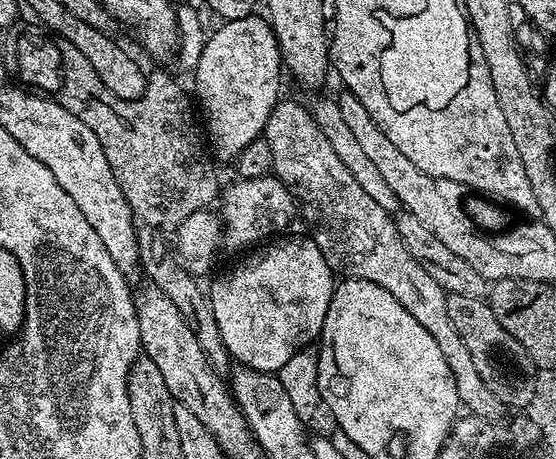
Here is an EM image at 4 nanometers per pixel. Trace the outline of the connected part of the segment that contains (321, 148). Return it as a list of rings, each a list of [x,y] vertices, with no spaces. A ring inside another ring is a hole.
[[[282,98],[275,109],[271,109],[271,117],[267,117],[263,137],[267,145],[271,145],[272,174],[292,189],[300,218],[309,222],[313,244],[323,252],[331,270],[338,276],[371,281],[379,285],[379,289],[387,289],[387,293],[391,293],[391,297],[395,297],[395,301],[399,301],[399,305],[435,337],[455,377],[461,407],[470,415],[496,420],[496,415],[503,411],[503,404],[487,385],[483,385],[483,377],[479,377],[475,361],[471,361],[471,352],[459,333],[455,333],[455,325],[451,325],[451,317],[447,317],[446,291],[430,277],[423,265],[419,265],[419,261],[415,261],[415,257],[411,257],[411,253],[407,253],[394,216],[376,203],[355,182],[355,177],[351,177],[347,165],[343,165],[335,149],[331,149],[323,129],[315,125],[312,110],[306,104],[304,107],[293,99]]]

